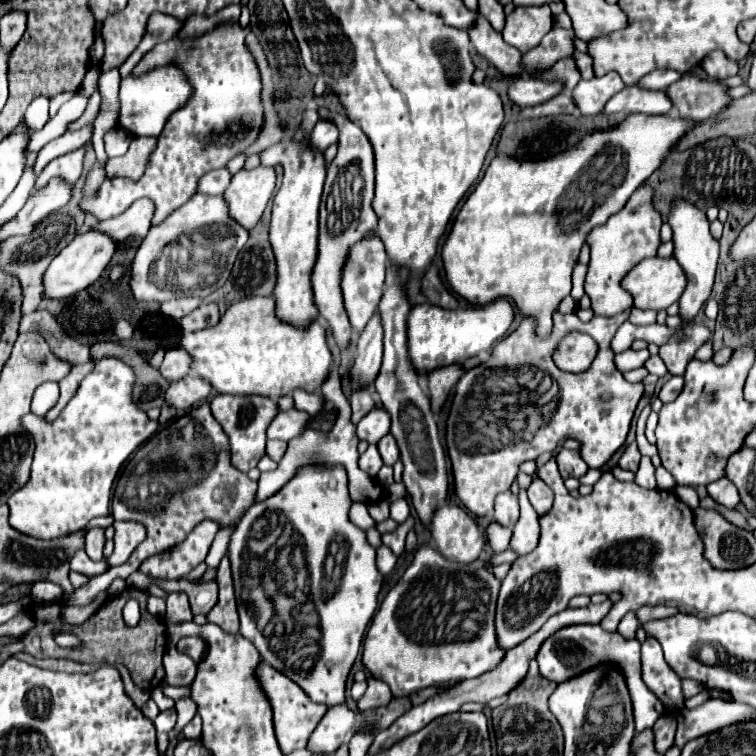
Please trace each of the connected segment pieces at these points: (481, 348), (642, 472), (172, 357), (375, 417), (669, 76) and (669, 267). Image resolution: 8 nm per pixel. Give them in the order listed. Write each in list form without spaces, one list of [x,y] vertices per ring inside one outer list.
[[[496,300],[488,306],[468,306],[458,310],[444,310],[428,302],[414,304],[408,314],[408,358],[420,376],[440,368],[458,364],[466,358],[486,352],[492,344],[506,334],[514,320],[514,308],[508,300]]]
[[[642,456],[642,460],[640,460],[640,468],[636,472],[636,484],[644,486],[644,488],[656,488],[654,466],[648,456]]]
[[[170,348],[166,354],[164,354],[164,360],[158,368],[158,372],[164,376],[164,378],[174,378],[174,380],[180,380],[182,376],[188,374],[188,366],[190,366],[190,358],[184,350],[178,350],[178,348]]]
[[[372,408],[356,426],[356,434],[360,440],[376,444],[390,430],[390,416],[384,408]]]
[[[656,70],[650,72],[648,76],[644,76],[644,80],[638,80],[636,86],[638,88],[652,88],[652,90],[664,90],[668,88],[672,82],[676,82],[682,74],[674,72],[674,70]]]
[[[654,256],[632,268],[632,272],[628,272],[620,284],[634,298],[634,308],[650,308],[658,312],[666,310],[682,296],[686,276],[674,258]]]

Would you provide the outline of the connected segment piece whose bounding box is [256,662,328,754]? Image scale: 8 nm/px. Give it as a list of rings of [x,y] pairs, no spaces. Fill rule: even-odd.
[[[260,662],[256,666],[256,680],[258,680],[262,692],[266,692],[268,702],[272,704],[274,730],[276,730],[276,738],[278,738],[278,744],[280,744],[282,752],[288,754],[292,750],[306,748],[310,734],[314,732],[314,728],[318,726],[318,722],[322,720],[322,716],[326,714],[328,708],[324,708],[324,704],[316,704],[316,702],[308,700],[308,696],[302,692],[302,688],[296,682],[292,682],[282,672],[274,670],[270,664]]]

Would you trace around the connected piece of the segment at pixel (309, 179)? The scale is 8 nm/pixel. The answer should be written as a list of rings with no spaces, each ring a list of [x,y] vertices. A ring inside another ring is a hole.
[[[294,140],[279,142],[260,153],[261,164],[267,166],[278,163],[284,166],[284,184],[278,190],[278,196],[274,196],[272,206],[272,220],[268,230],[268,240],[272,244],[272,252],[276,256],[276,288],[272,292],[272,298],[276,300],[276,316],[284,320],[286,324],[292,324],[294,328],[308,328],[312,320],[318,318],[316,302],[312,296],[312,268],[316,264],[316,236],[318,236],[318,206],[322,196],[322,186],[326,178],[326,164],[324,156],[320,152],[312,152],[308,148],[308,142],[296,144]]]

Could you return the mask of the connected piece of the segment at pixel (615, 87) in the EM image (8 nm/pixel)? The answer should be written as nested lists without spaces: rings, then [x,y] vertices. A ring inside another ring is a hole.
[[[608,72],[608,76],[596,76],[592,80],[580,80],[578,86],[572,90],[572,100],[576,108],[584,116],[600,114],[604,104],[624,88],[624,82],[616,72]]]

